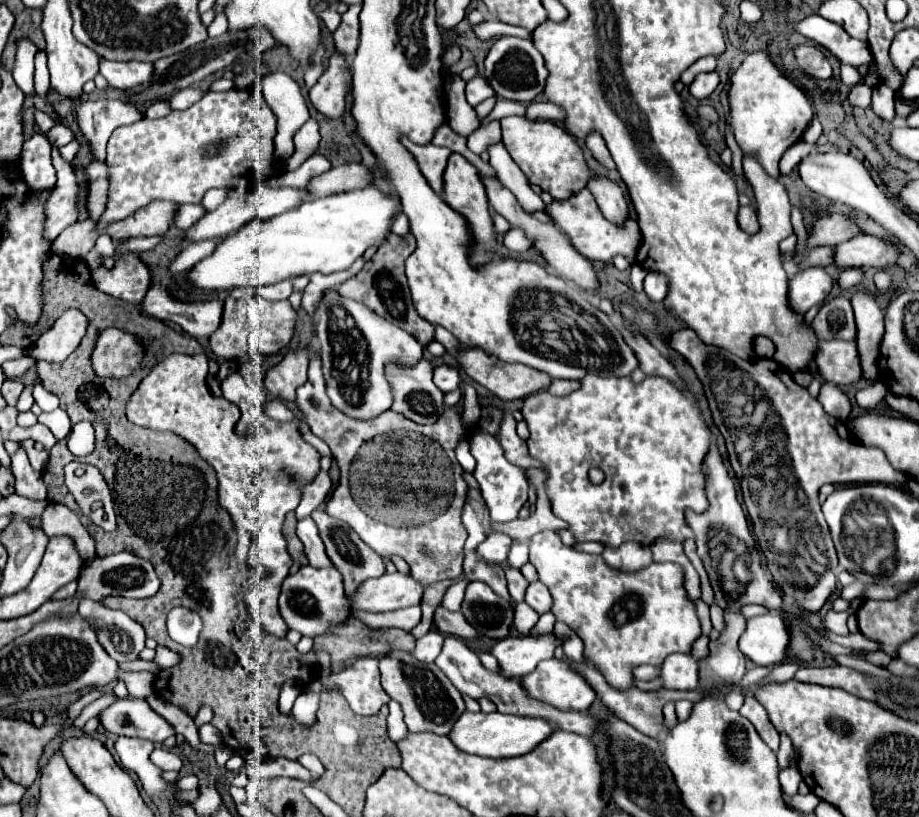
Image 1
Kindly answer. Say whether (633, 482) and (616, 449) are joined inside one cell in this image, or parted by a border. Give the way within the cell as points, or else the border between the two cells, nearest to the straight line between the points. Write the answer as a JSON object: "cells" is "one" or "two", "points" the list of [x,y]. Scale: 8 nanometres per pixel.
{"cells":"one","points":[[624,465]]}

